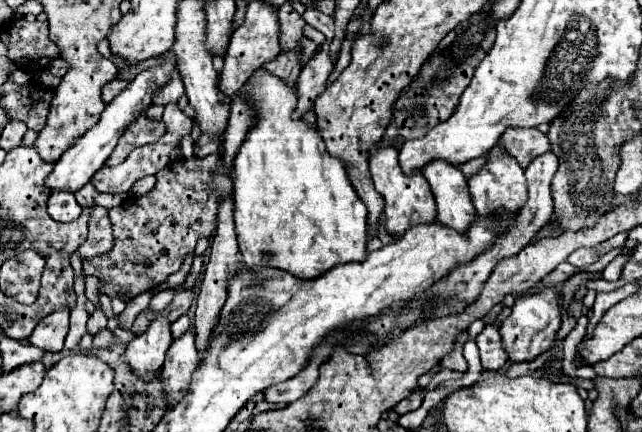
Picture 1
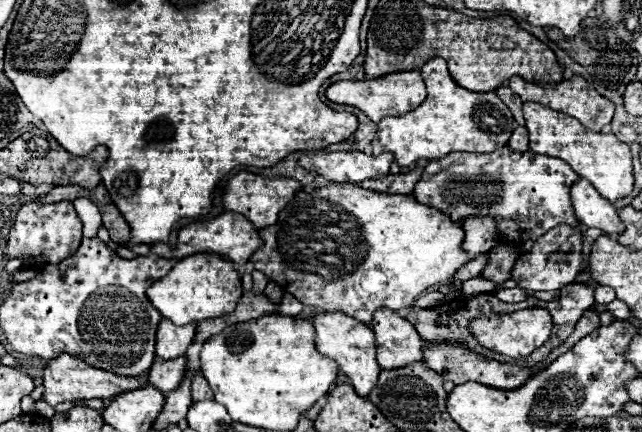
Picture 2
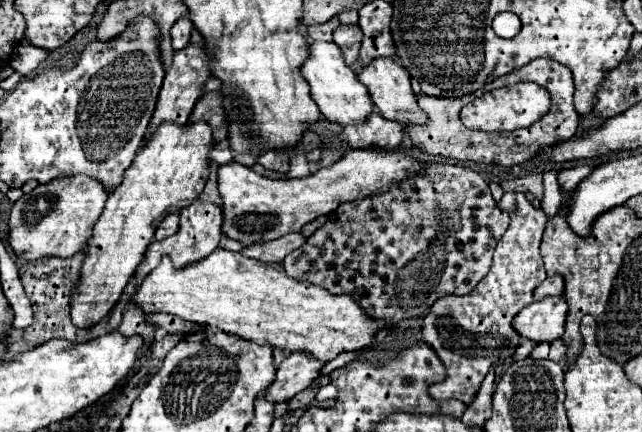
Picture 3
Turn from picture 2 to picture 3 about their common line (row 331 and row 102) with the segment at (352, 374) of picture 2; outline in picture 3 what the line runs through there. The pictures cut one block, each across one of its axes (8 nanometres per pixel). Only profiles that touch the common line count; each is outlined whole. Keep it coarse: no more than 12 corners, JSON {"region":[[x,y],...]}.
{"region":[[308,44],[300,72],[322,116],[360,124],[374,104],[340,48]]}

